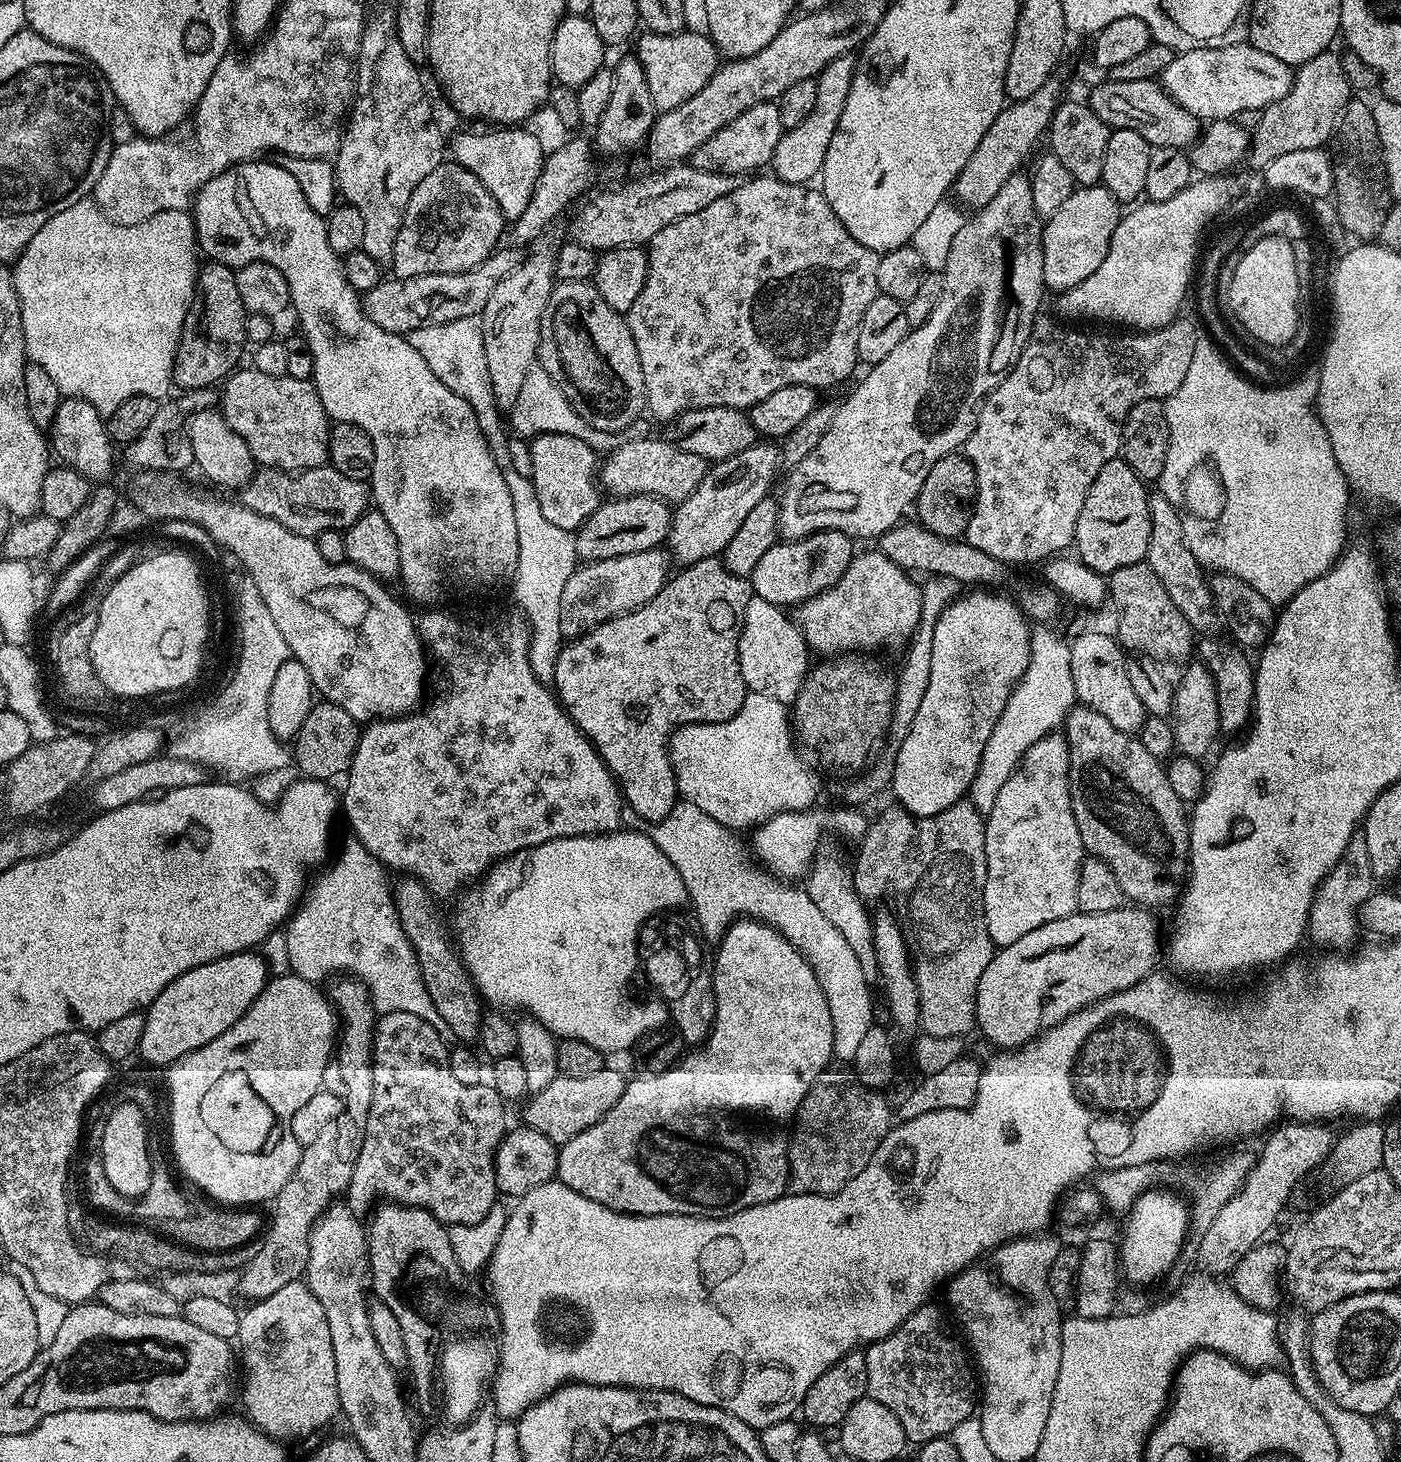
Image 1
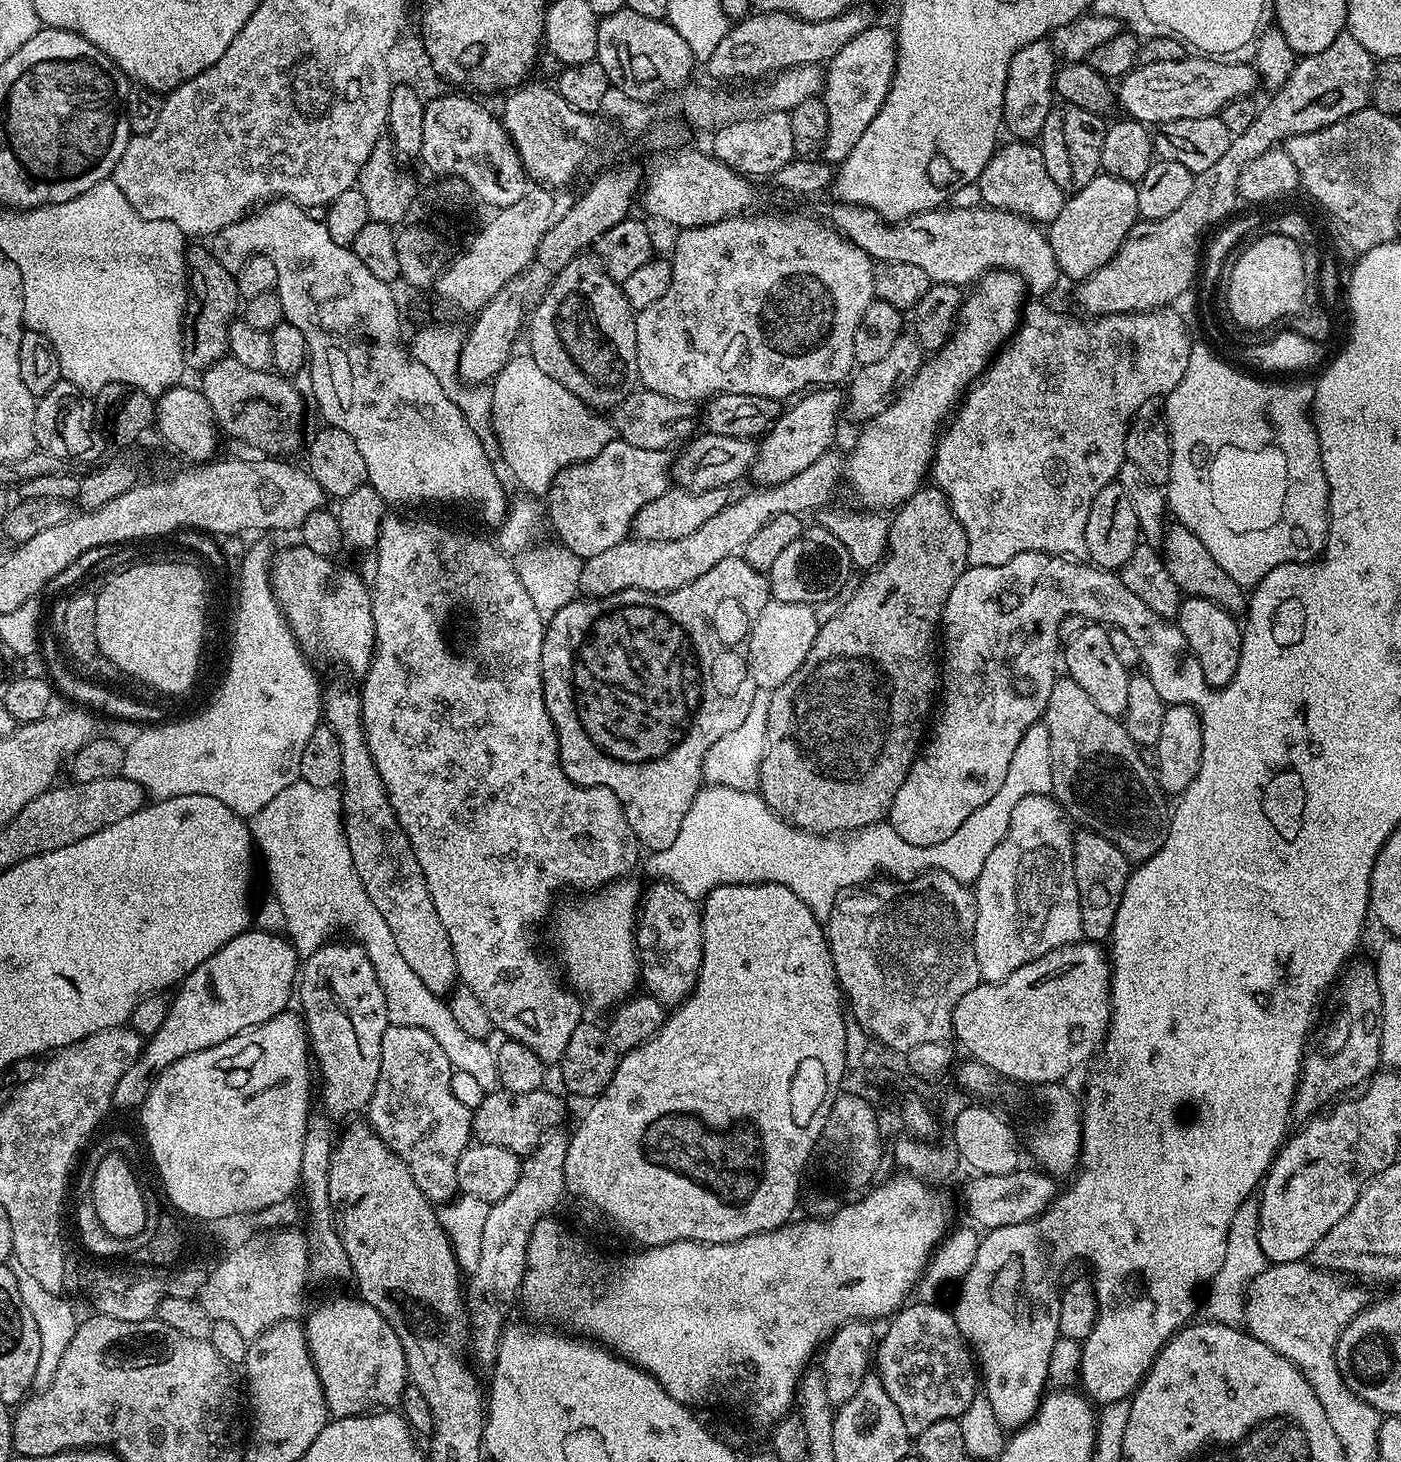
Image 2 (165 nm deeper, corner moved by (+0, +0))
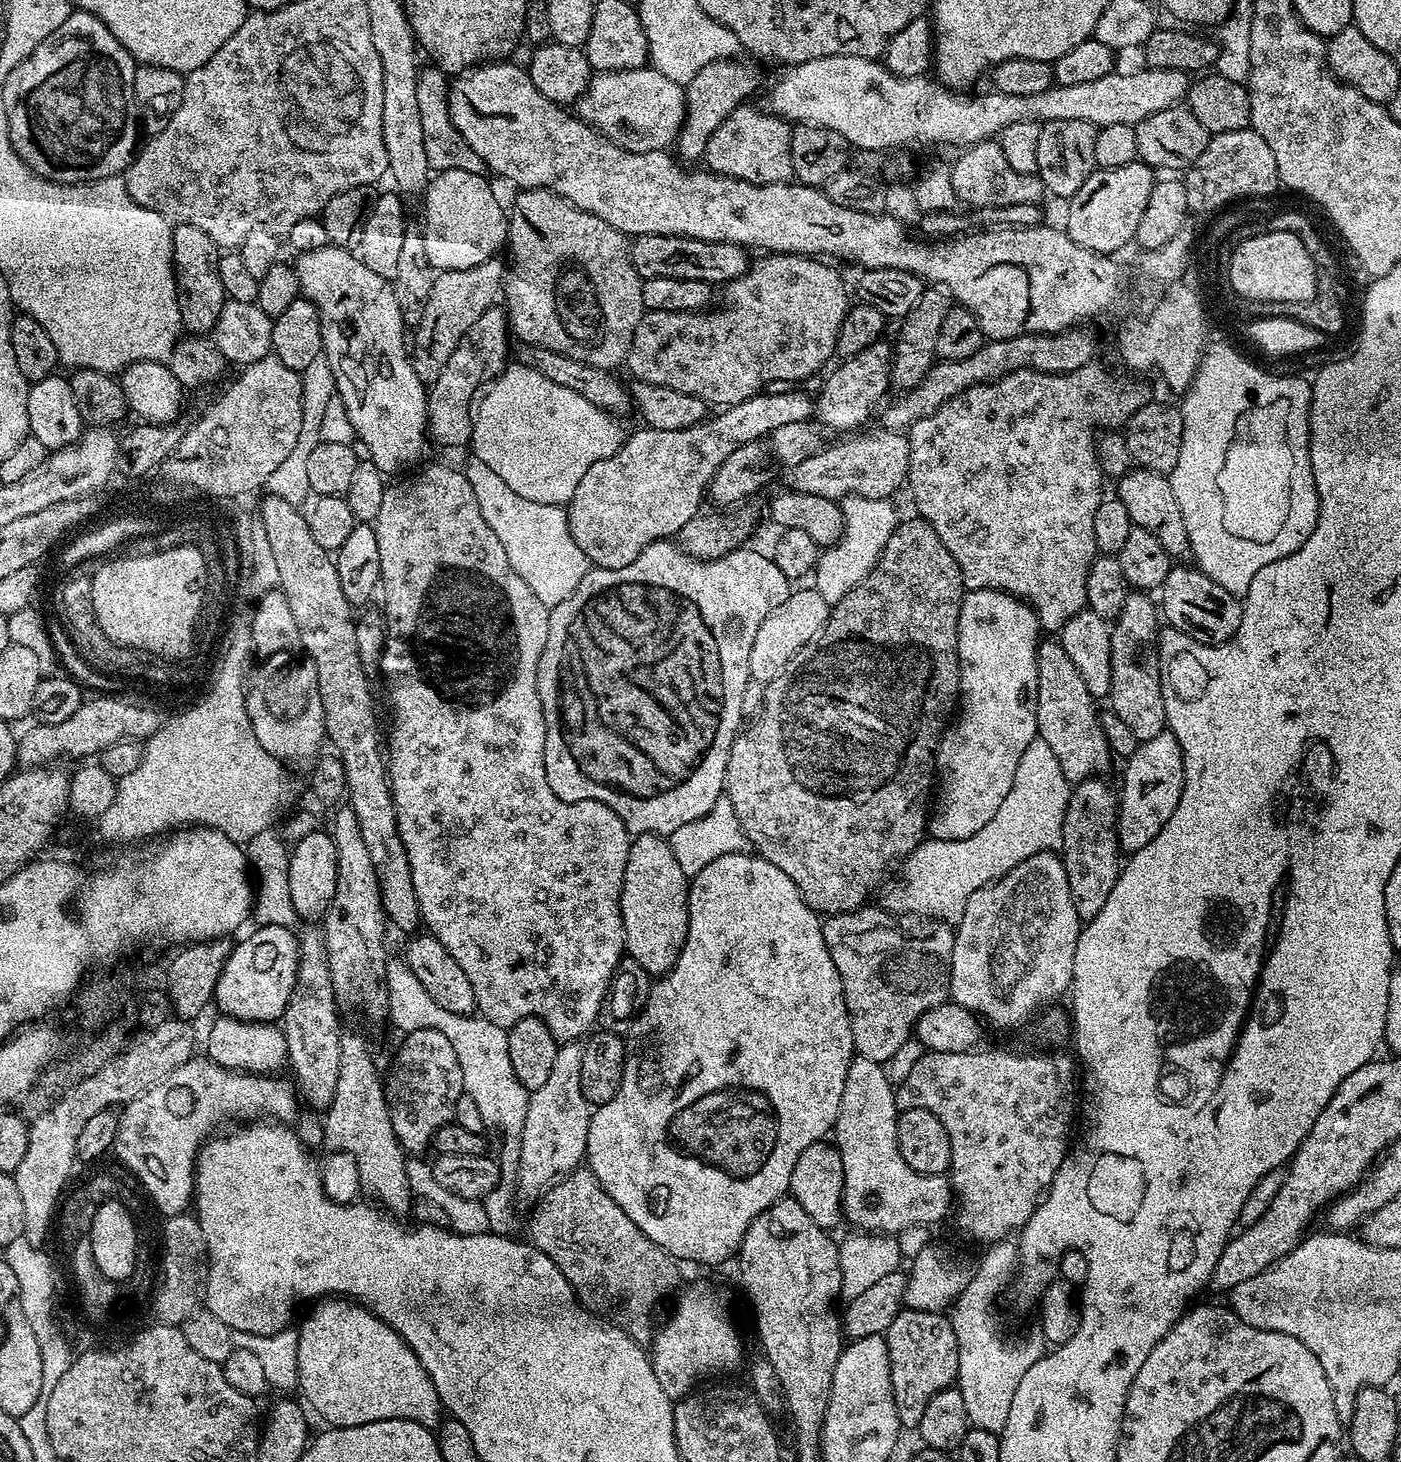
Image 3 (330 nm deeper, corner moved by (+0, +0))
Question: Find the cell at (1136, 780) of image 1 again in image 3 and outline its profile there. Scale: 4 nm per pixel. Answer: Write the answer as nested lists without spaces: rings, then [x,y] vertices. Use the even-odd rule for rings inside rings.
[[[1044,638],[1036,647],[1038,662],[1038,698],[1036,699],[1036,731],[1039,739],[1054,750],[1058,766],[1069,782],[1090,780],[1104,774],[1114,762],[1114,755],[1108,748],[1106,735],[1100,725],[1097,701],[1086,690],[1078,666],[1070,662],[1066,650],[1062,650],[1059,639]]]

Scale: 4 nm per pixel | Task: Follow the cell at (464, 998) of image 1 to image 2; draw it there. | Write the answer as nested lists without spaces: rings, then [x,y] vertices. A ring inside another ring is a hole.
[[[332,680],[322,688],[322,720],[338,738],[338,746],[342,750],[342,774],[340,784],[342,791],[340,801],[344,807],[344,833],[350,846],[350,858],[354,858],[354,870],[370,898],[374,902],[378,914],[386,918],[386,926],[390,926],[390,934],[394,934],[394,942],[401,952],[402,958],[418,974],[418,978],[435,996],[444,998],[457,987],[456,959],[450,946],[450,938],[438,918],[438,910],[434,910],[434,898],[430,898],[430,890],[426,886],[426,874],[422,874],[422,866],[418,866],[418,858],[410,846],[410,838],[402,830],[398,818],[388,801],[382,778],[374,766],[374,758],[370,754],[370,746],[366,742],[364,723],[362,722],[362,706],[360,694],[355,687],[351,688],[344,680]]]

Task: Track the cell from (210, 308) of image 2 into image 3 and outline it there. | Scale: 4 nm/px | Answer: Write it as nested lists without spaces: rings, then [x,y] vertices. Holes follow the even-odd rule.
[[[176,224],[172,230],[172,265],[176,271],[176,297],[180,311],[180,323],[188,334],[208,334],[222,314],[224,278],[222,275],[221,249],[216,247],[214,238],[209,238],[198,226]]]

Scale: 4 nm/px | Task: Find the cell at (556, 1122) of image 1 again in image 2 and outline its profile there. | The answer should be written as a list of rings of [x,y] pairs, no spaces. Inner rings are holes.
[[[544,1088],[534,1090],[530,1094],[514,1094],[497,1090],[484,1097],[482,1106],[472,1113],[472,1135],[475,1143],[502,1146],[515,1156],[524,1158],[533,1152],[545,1136],[555,1133],[564,1120],[564,1104]]]

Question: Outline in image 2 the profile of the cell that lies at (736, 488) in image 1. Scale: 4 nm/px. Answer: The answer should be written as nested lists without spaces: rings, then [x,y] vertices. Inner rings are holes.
[[[820,386],[801,395],[796,402],[793,408],[783,409],[782,415],[759,441],[756,460],[752,463],[750,473],[751,479],[757,480],[757,485],[786,482],[794,478],[794,474],[802,474],[806,466],[814,466],[814,462],[818,462],[818,458],[822,458],[822,454],[833,447],[836,419],[842,416],[842,409],[846,404],[845,393],[836,386]]]

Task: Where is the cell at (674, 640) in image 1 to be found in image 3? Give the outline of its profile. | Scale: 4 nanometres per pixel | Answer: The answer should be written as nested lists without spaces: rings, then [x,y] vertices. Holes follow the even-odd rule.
[[[671,539],[656,540],[650,546],[646,546],[646,550],[642,550],[642,554],[638,554],[638,558],[634,558],[634,562],[630,562],[630,566],[622,566],[618,570],[589,567],[588,572],[582,578],[582,582],[578,582],[574,594],[570,594],[570,598],[566,598],[561,604],[555,605],[549,611],[548,637],[546,638],[546,646],[542,650],[542,658],[538,662],[538,694],[546,718],[546,750],[544,751],[546,782],[550,782],[550,790],[554,790],[554,794],[558,794],[558,798],[562,798],[566,802],[582,802],[583,800],[602,802],[606,806],[610,806],[610,810],[614,810],[614,814],[618,814],[618,818],[622,818],[622,822],[628,827],[629,833],[652,832],[655,836],[665,838],[671,837],[672,832],[678,830],[678,826],[686,826],[686,822],[694,822],[698,818],[702,818],[719,802],[726,788],[728,759],[732,753],[732,743],[735,742],[738,733],[741,731],[742,723],[740,724],[740,720],[745,719],[744,695],[750,683],[748,674],[750,646],[754,646],[754,638],[758,635],[758,626],[762,626],[762,622],[766,622],[768,615],[774,610],[778,610],[778,606],[782,606],[782,602],[786,602],[790,591],[790,582],[786,578],[786,574],[782,574],[782,570],[778,570],[778,566],[772,561],[771,555],[764,553],[763,556],[762,553],[755,552],[754,549],[748,547],[738,547],[716,560],[695,560],[689,552],[685,552],[680,547],[679,543],[673,542]]]

